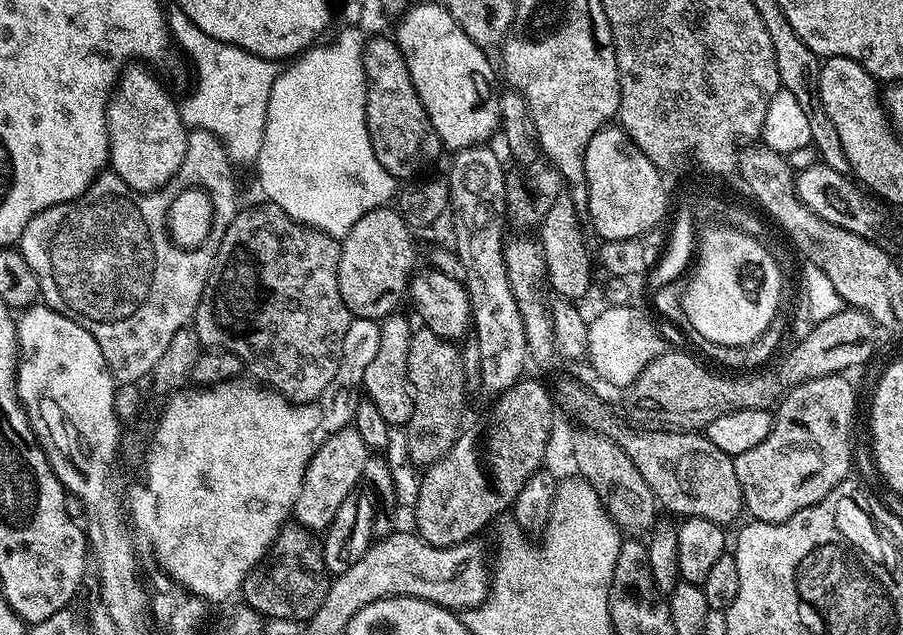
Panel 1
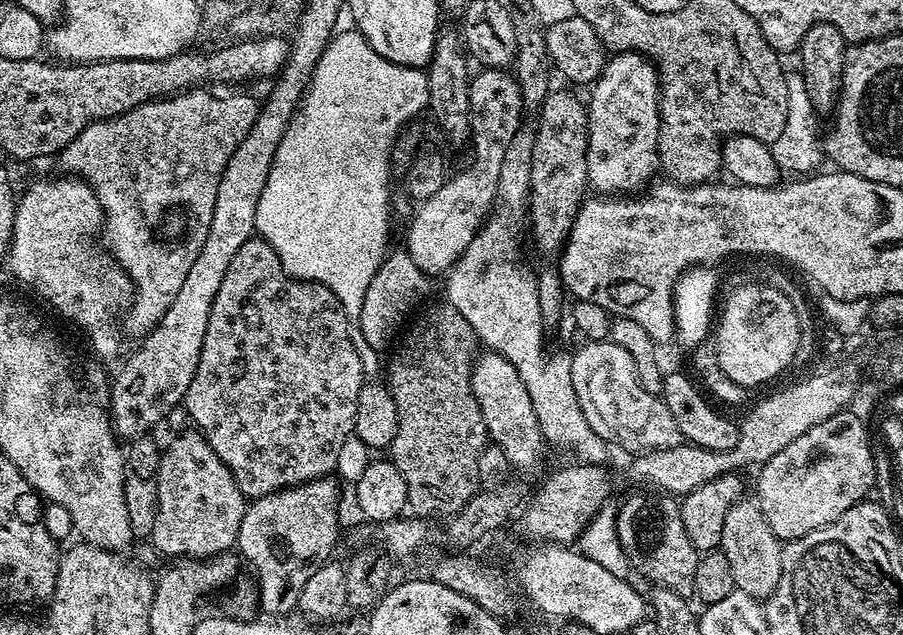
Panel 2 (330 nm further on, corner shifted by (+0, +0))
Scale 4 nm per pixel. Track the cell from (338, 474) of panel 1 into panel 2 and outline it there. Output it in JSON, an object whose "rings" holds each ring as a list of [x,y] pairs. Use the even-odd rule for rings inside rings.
{"rings":[[[335,479],[311,480],[305,484],[295,484],[292,488],[282,488],[268,496],[255,497],[245,507],[238,537],[239,555],[256,571],[258,604],[268,612],[288,612],[300,603],[302,586],[314,578],[321,566],[333,559],[336,539],[340,536],[340,492]]]}

